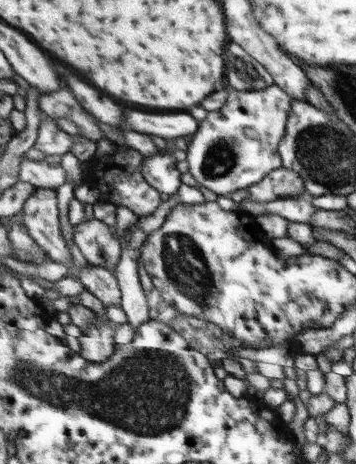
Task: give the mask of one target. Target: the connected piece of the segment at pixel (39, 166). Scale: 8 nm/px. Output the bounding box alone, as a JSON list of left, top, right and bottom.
[20,155,68,190]

